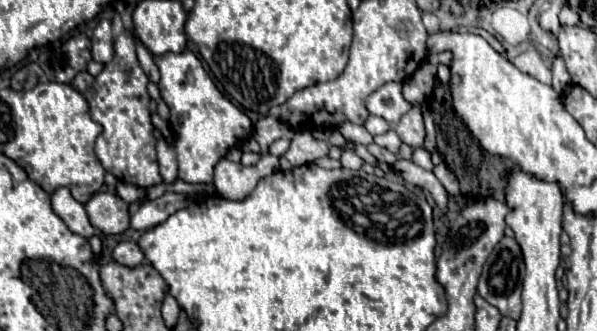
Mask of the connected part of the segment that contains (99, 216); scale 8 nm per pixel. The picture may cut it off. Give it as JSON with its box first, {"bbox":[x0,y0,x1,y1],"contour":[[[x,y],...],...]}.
{"bbox":[84,192,130,234],"contour":[[[96,192],[84,204],[90,224],[104,234],[120,234],[130,224],[128,204],[110,192]]]}

